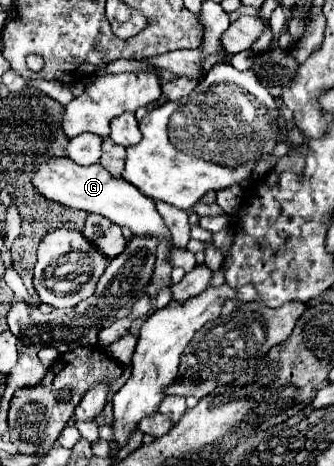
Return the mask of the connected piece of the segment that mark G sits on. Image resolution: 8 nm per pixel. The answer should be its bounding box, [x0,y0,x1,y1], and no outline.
[31,157,169,237]

